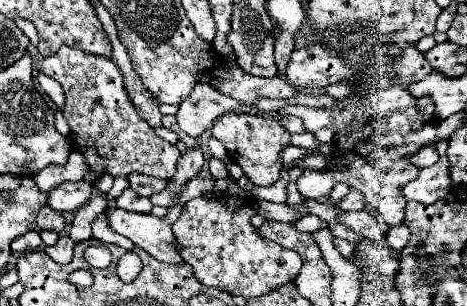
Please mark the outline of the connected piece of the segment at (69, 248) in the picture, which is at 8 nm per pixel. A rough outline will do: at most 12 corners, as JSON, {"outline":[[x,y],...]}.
{"outline":[[61,236],[55,246],[45,252],[57,264],[73,260],[73,240]]}

